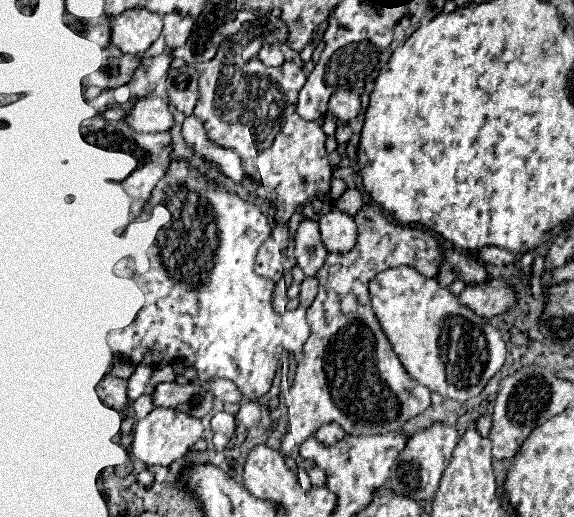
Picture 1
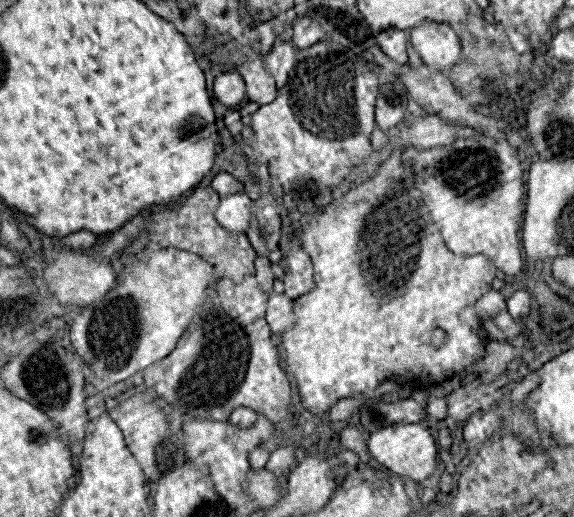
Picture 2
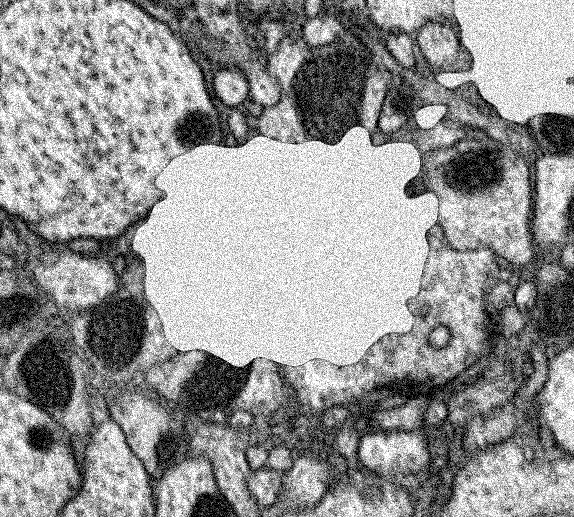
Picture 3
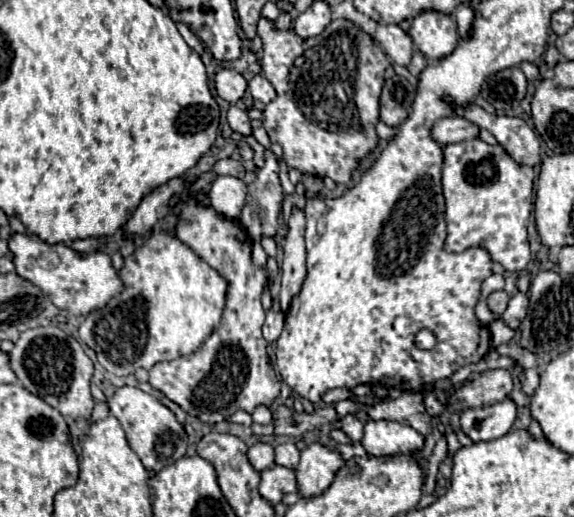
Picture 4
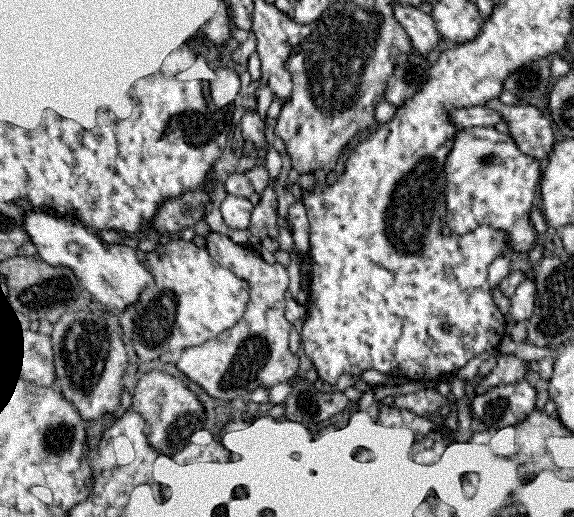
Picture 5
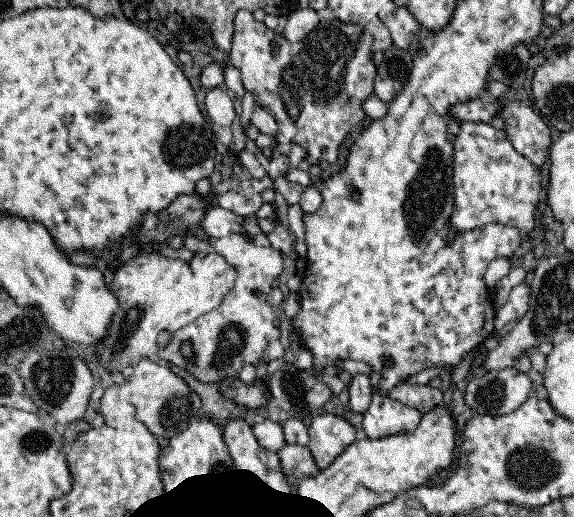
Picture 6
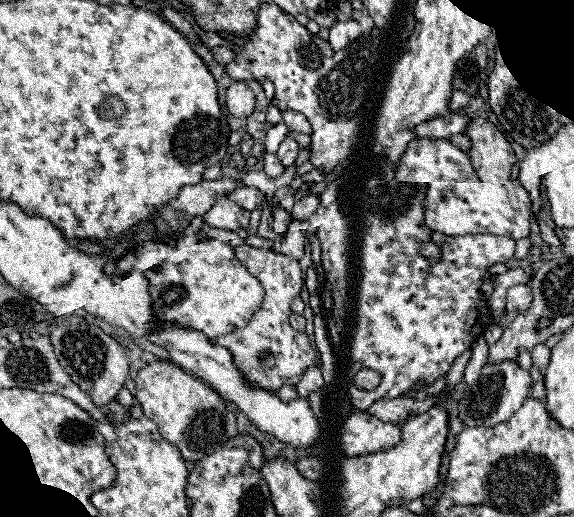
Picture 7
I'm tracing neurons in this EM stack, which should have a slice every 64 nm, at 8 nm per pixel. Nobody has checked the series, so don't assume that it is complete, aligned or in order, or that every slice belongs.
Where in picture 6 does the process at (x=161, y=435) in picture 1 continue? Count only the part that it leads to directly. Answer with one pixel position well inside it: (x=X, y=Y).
(x=386, y=417)

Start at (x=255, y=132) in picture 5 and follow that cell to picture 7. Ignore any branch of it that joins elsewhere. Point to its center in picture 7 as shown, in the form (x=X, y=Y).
(x=275, y=169)

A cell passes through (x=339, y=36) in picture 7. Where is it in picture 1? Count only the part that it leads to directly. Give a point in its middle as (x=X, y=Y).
(x=270, y=55)

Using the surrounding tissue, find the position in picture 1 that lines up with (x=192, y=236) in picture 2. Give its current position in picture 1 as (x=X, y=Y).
(x=382, y=253)

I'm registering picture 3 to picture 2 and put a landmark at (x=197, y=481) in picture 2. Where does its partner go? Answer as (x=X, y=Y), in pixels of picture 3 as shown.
(x=198, y=479)

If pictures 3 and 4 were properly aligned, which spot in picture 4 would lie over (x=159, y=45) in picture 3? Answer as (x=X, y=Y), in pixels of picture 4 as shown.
(x=169, y=45)

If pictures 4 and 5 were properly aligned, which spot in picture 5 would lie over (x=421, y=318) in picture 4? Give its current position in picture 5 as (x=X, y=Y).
(x=441, y=304)

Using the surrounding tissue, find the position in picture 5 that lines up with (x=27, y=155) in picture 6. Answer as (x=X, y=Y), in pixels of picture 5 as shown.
(x=36, y=148)

